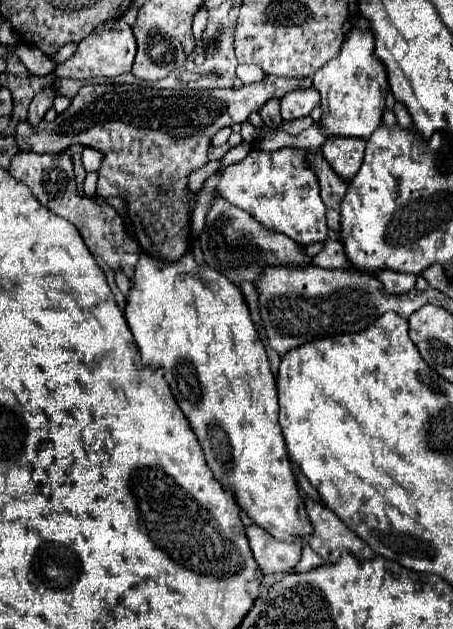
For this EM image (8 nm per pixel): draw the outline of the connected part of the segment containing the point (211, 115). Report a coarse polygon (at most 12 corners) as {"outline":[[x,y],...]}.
{"outline":[[86,84],[22,150],[104,152],[144,254],[190,252],[188,176],[212,136],[312,86]]}

